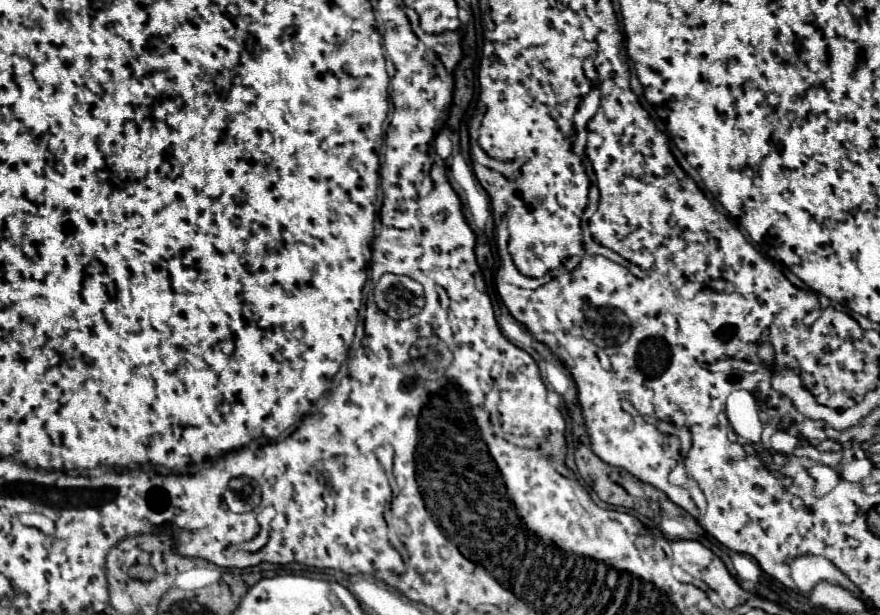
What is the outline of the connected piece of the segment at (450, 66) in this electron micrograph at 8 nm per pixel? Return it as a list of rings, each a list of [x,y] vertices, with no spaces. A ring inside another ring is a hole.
[[[437,44],[434,47],[434,51],[441,56],[441,60],[438,63],[443,65],[447,72],[452,75],[456,65],[463,57],[460,45]]]

